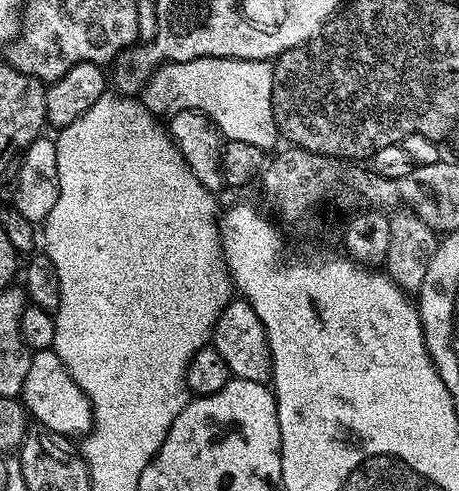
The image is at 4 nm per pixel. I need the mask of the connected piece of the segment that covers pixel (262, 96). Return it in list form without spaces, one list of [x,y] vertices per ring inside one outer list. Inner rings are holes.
[[[203,57],[195,61],[163,63],[150,75],[149,84],[143,92],[143,102],[145,108],[158,117],[171,117],[180,111],[201,111],[220,128],[226,140],[244,141],[267,153],[272,152],[279,143],[273,116],[273,63],[268,59]]]

